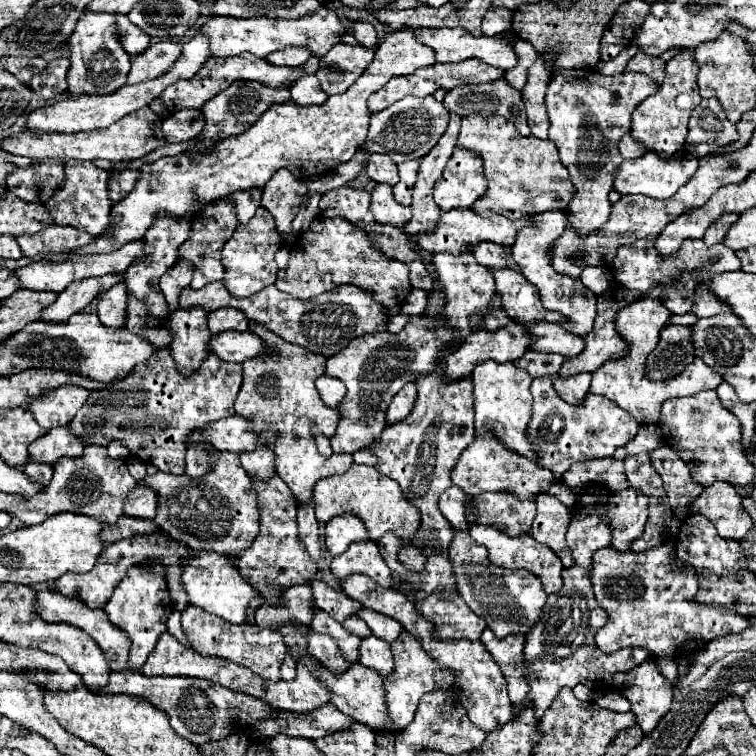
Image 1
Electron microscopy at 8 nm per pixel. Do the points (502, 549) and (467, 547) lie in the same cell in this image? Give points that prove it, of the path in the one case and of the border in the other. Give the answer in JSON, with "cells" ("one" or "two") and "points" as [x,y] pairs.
{"cells":"two","points":[[468,529],[475,542],[486,546],[489,560],[493,564],[511,570],[528,570],[539,578],[548,595]]}

